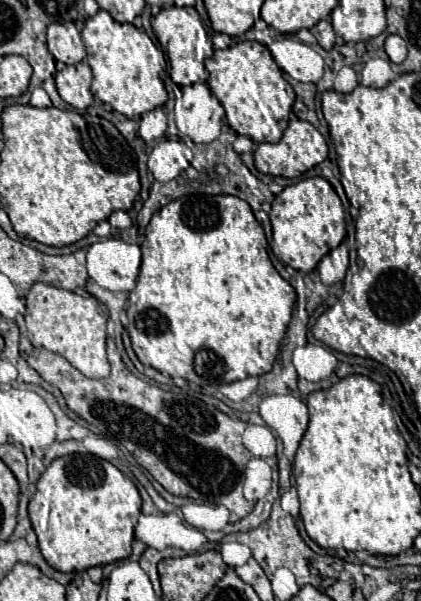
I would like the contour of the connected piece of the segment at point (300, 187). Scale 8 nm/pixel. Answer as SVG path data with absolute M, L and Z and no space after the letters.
M324 177L302 179L294 185L284 187L280 195L276 195L272 209L272 251L280 263L290 265L298 271L314 271L318 261L336 248L346 235L345 211L334 191L334 187Z

